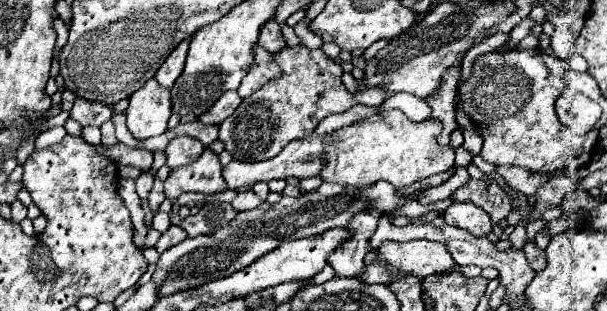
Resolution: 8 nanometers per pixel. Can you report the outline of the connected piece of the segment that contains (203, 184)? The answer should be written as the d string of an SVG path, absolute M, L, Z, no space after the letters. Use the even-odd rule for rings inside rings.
M204 147L202 155L190 165L172 169L168 179L164 181L164 195L170 201L176 201L182 193L188 191L202 195L216 195L226 191L226 181L222 181L220 157L210 151L210 147Z

